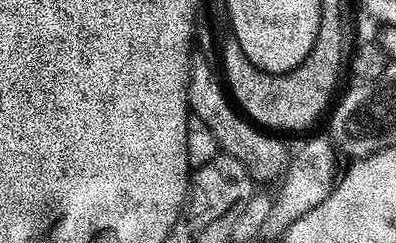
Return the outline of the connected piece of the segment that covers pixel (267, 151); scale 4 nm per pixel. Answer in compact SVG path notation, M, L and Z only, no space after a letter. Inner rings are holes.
M198 51L191 52L190 78L186 84L186 103L189 112L195 117L204 119L208 131L212 131L219 148L227 156L240 159L255 182L262 183L262 181L281 178L289 164L289 149L287 151L285 145L276 138L279 136L262 130L235 108L220 84L219 74L215 73L210 70L204 54Z

